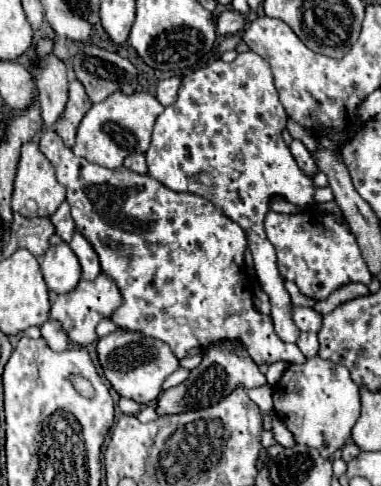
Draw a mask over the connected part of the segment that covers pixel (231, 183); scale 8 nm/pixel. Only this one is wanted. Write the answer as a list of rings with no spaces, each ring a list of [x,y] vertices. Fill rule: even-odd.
[[[247,50],[229,64],[217,60],[211,66],[193,70],[183,78],[175,104],[167,106],[165,112],[155,120],[153,140],[145,156],[147,156],[149,174],[155,180],[159,180],[163,186],[175,192],[191,192],[211,200],[233,222],[237,222],[245,230],[255,260],[255,274],[261,282],[261,288],[271,300],[271,318],[275,324],[275,332],[285,342],[297,342],[301,332],[299,328],[295,328],[295,322],[291,320],[293,302],[277,270],[275,248],[267,240],[263,228],[265,214],[269,212],[269,200],[275,194],[283,196],[285,200],[301,208],[313,204],[313,180],[297,166],[289,146],[281,138],[281,130],[285,128],[285,122],[287,122],[287,112],[277,98],[277,90],[273,86],[273,76],[267,60],[263,60],[253,50]]]

